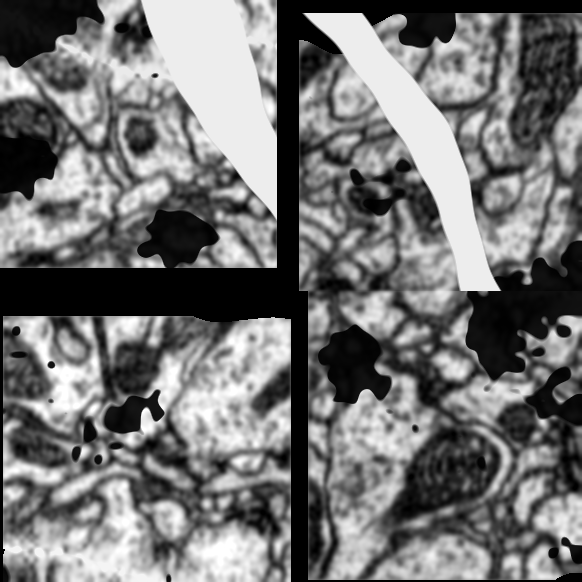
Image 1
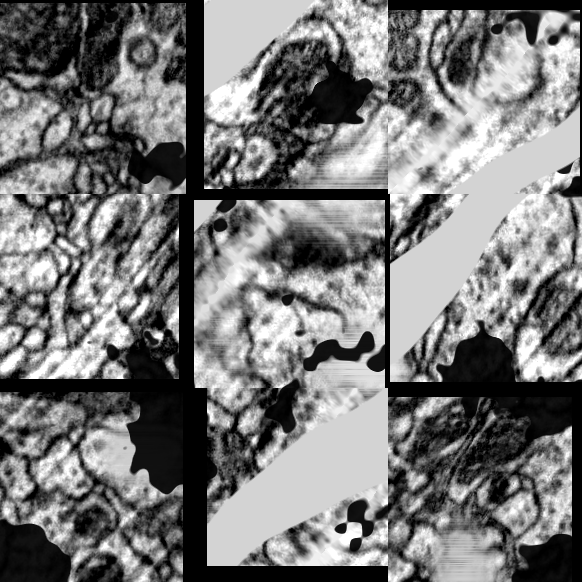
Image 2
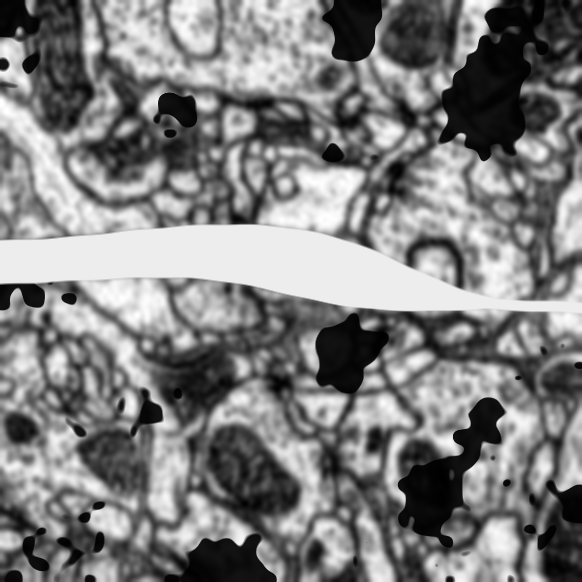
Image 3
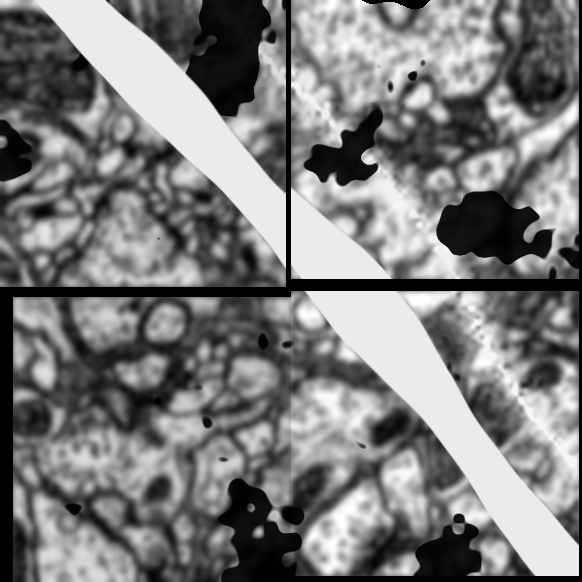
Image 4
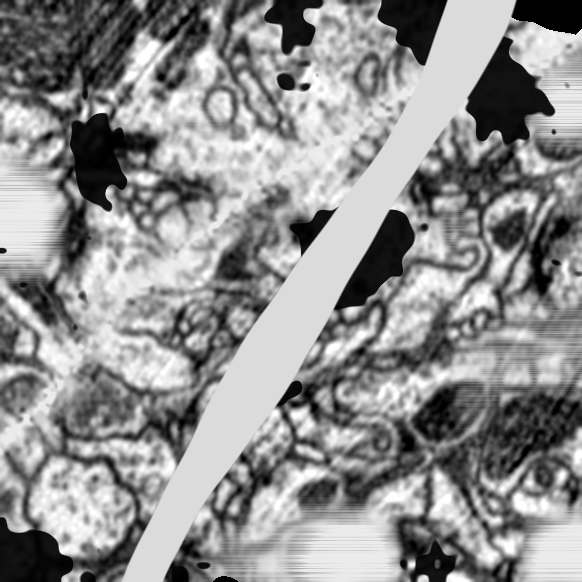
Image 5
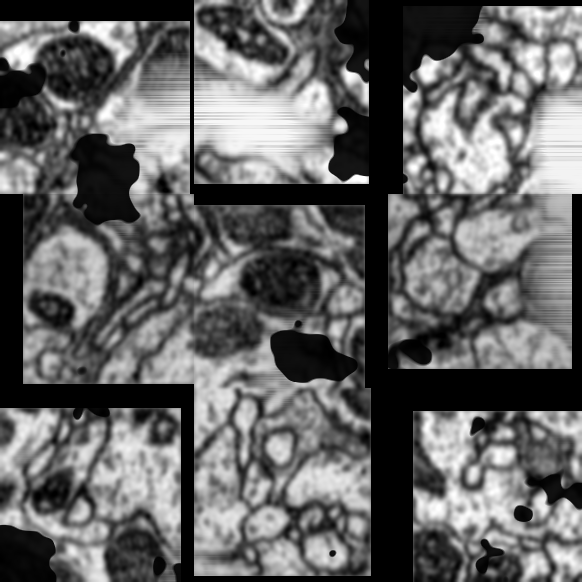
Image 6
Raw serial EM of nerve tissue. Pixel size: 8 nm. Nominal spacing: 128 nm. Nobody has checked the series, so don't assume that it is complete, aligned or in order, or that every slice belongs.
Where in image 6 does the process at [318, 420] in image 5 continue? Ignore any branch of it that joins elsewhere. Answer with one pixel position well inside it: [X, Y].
[494, 239]

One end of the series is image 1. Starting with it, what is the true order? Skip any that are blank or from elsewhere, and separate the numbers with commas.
1, 3, 4, 5, 2, 6

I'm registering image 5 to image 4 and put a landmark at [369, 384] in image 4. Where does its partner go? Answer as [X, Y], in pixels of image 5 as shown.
[426, 364]

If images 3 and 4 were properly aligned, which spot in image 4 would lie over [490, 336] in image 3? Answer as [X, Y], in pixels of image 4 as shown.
[90, 366]

